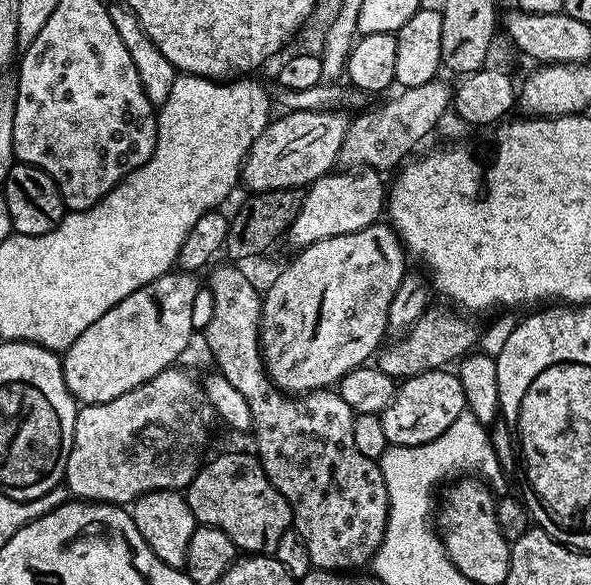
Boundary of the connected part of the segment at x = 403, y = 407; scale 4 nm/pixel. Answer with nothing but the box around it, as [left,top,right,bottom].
[379,368,466,446]

